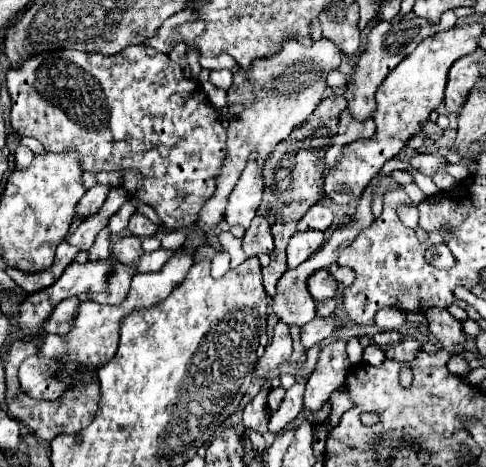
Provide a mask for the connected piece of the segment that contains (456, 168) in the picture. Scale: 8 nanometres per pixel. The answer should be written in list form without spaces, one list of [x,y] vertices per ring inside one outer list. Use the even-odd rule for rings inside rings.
[[[448,163],[444,170],[452,175],[457,181],[463,181],[463,179],[466,179],[470,175],[467,168],[462,164]]]

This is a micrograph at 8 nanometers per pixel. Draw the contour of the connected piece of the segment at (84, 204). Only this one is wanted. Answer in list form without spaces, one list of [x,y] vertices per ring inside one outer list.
[[[95,185],[91,187],[79,201],[77,205],[77,217],[79,219],[85,219],[93,213],[97,213],[97,209],[103,205],[103,201],[107,199],[107,193],[109,193],[109,187],[107,185]]]

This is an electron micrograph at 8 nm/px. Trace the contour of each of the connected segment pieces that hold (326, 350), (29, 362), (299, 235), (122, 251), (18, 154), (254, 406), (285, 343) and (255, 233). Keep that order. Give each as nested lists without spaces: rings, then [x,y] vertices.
[[[333,341],[321,347],[317,365],[307,379],[303,397],[303,407],[311,413],[319,411],[329,401],[329,395],[345,383],[347,371],[351,367],[345,345],[347,341]]]
[[[27,357],[19,367],[19,385],[33,399],[57,399],[63,395],[63,385],[47,375],[53,375],[59,363],[45,357]]]
[[[297,231],[287,245],[287,265],[295,269],[305,259],[309,259],[309,255],[313,255],[323,245],[323,241],[325,235],[321,231]]]
[[[129,235],[129,237],[123,237],[119,239],[115,245],[113,245],[113,251],[117,253],[117,259],[123,263],[123,265],[133,265],[135,261],[139,261],[139,257],[143,255],[143,249],[141,249],[141,239]]]
[[[19,145],[15,150],[15,165],[17,169],[25,169],[29,167],[33,160],[34,154],[26,146]]]
[[[261,389],[259,395],[249,401],[243,409],[243,423],[259,433],[267,431],[267,423],[269,423],[269,413],[267,413],[267,389]]]
[[[279,321],[275,325],[275,333],[273,333],[273,339],[271,343],[265,347],[265,353],[263,357],[259,359],[259,365],[257,365],[257,377],[265,377],[267,371],[275,369],[277,365],[289,361],[291,357],[291,327],[285,325],[283,321]]]
[[[257,215],[251,227],[245,231],[243,251],[247,257],[255,257],[259,253],[273,253],[273,235],[269,229],[269,221],[265,221],[265,217]]]

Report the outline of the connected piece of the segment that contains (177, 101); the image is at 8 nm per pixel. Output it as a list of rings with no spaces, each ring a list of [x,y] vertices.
[[[129,45],[121,53],[115,53],[113,57],[103,55],[103,53],[81,53],[81,51],[69,51],[69,49],[65,49],[65,51],[45,51],[45,53],[39,53],[37,57],[25,59],[21,65],[17,65],[17,69],[9,69],[5,73],[5,85],[7,85],[7,91],[11,95],[11,103],[13,103],[11,105],[11,127],[17,135],[35,137],[43,143],[45,149],[57,151],[57,153],[75,149],[81,155],[83,169],[89,169],[89,171],[125,169],[121,185],[127,189],[129,197],[151,205],[157,211],[157,215],[159,215],[159,219],[163,221],[165,227],[181,229],[181,227],[187,227],[193,221],[197,221],[199,211],[205,205],[207,197],[215,193],[215,177],[217,177],[217,173],[219,173],[219,169],[225,161],[225,153],[227,153],[227,145],[225,145],[227,133],[225,133],[221,121],[217,119],[213,105],[209,103],[209,99],[201,91],[201,85],[197,81],[187,79],[183,75],[181,67],[177,63],[173,63],[165,53],[159,53],[149,45],[133,45],[133,47]]]

